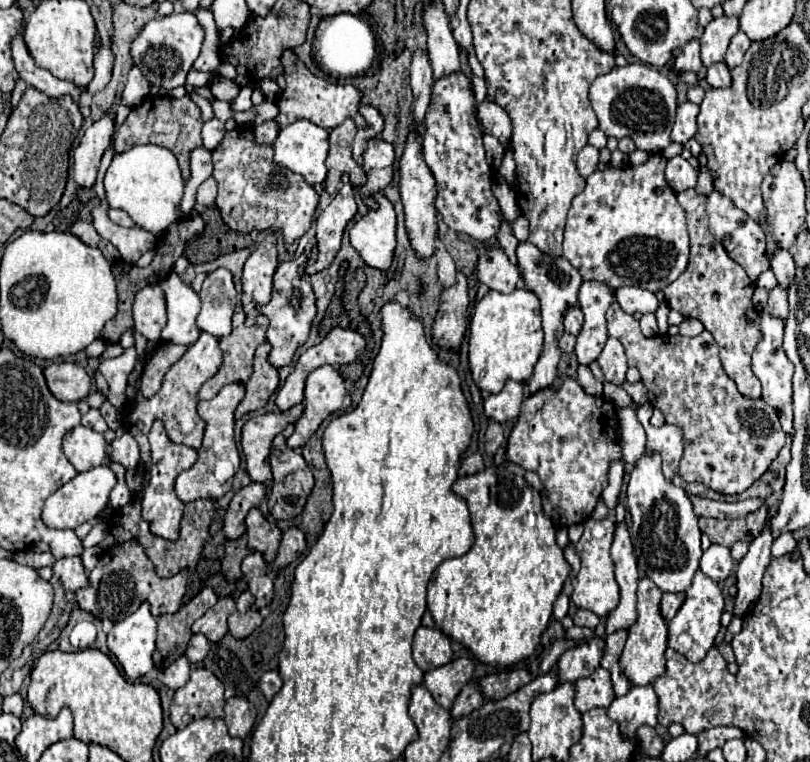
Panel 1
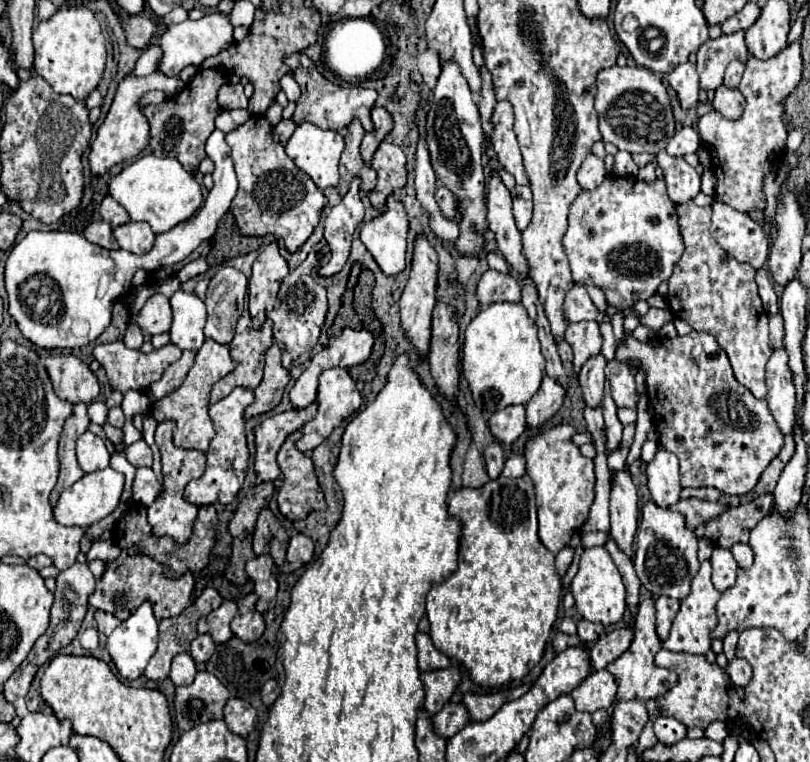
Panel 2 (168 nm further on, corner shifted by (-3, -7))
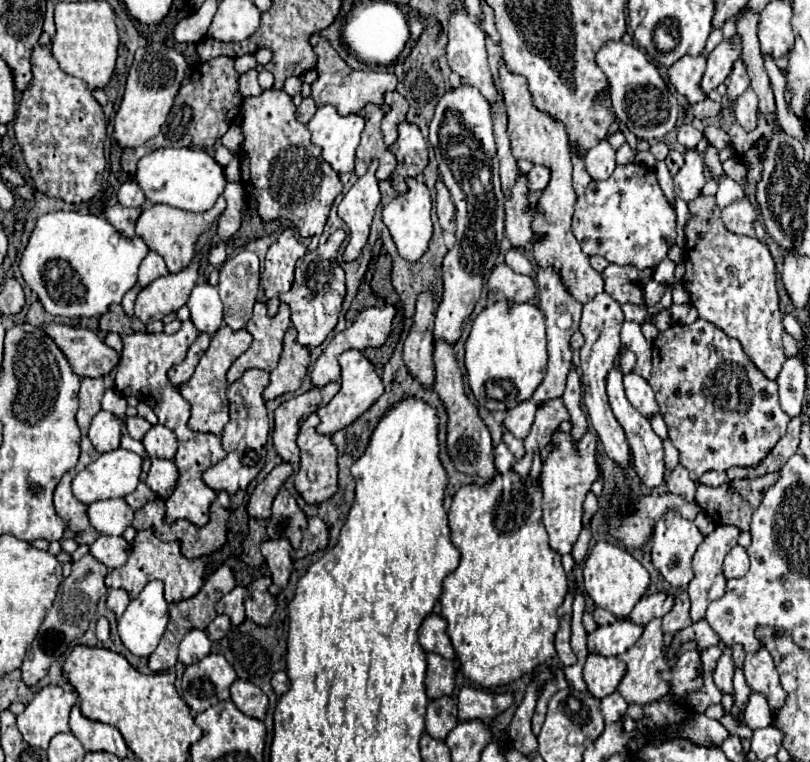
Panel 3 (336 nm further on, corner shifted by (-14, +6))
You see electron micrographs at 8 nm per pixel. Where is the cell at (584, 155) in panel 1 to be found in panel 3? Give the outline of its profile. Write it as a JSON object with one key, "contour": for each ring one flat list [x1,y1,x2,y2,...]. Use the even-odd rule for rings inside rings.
{"contour":[[602,140,598,146,594,146,586,154,584,162,586,162,586,170,592,176,592,180,606,180,616,168,614,148,606,140]]}

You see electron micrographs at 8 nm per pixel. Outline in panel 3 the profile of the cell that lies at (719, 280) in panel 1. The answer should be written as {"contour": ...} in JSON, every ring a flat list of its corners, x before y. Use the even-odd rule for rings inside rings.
{"contour":[[698,196,696,200,688,202,690,220,684,226,686,246,684,246,684,266,686,272,682,276,682,284,690,294,690,304,696,306,698,316,712,322,716,328,726,332,730,338,740,340,746,356,754,362,754,366,770,380,776,380,786,356,782,352,782,314,778,308,778,290,776,290,776,268,772,254,768,252,766,244,758,238,738,236,726,230,724,222,720,220,720,208,714,196]]}

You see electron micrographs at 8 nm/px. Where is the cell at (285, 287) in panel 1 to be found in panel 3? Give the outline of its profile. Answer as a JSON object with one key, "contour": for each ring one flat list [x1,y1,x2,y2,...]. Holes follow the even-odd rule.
{"contour":[[342,232,328,234,326,240,320,242,320,246,312,252,308,252,304,258,296,262,296,278,292,282,292,288,280,296,282,302,290,306,290,320,292,326,298,330,298,344,306,348,320,346,326,336,332,332,332,328,338,322,338,312,342,308,342,300,346,294,344,286,344,270,336,262,336,252,340,248,340,242,344,240]]}

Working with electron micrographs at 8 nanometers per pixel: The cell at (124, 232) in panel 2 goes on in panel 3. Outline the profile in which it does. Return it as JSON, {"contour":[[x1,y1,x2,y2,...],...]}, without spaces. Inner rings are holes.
{"contour":[[220,196,212,210,204,212,204,214,194,214,194,212,184,212,172,206,164,206,164,204,152,204,146,206,136,222,136,234,144,238,144,242,148,244,150,250,158,252,168,266,168,270,172,274,182,272,184,268,188,268,188,264,192,264,194,260,194,242,198,240,198,236,208,230,212,226,212,222,220,216,224,210,224,198]]}

